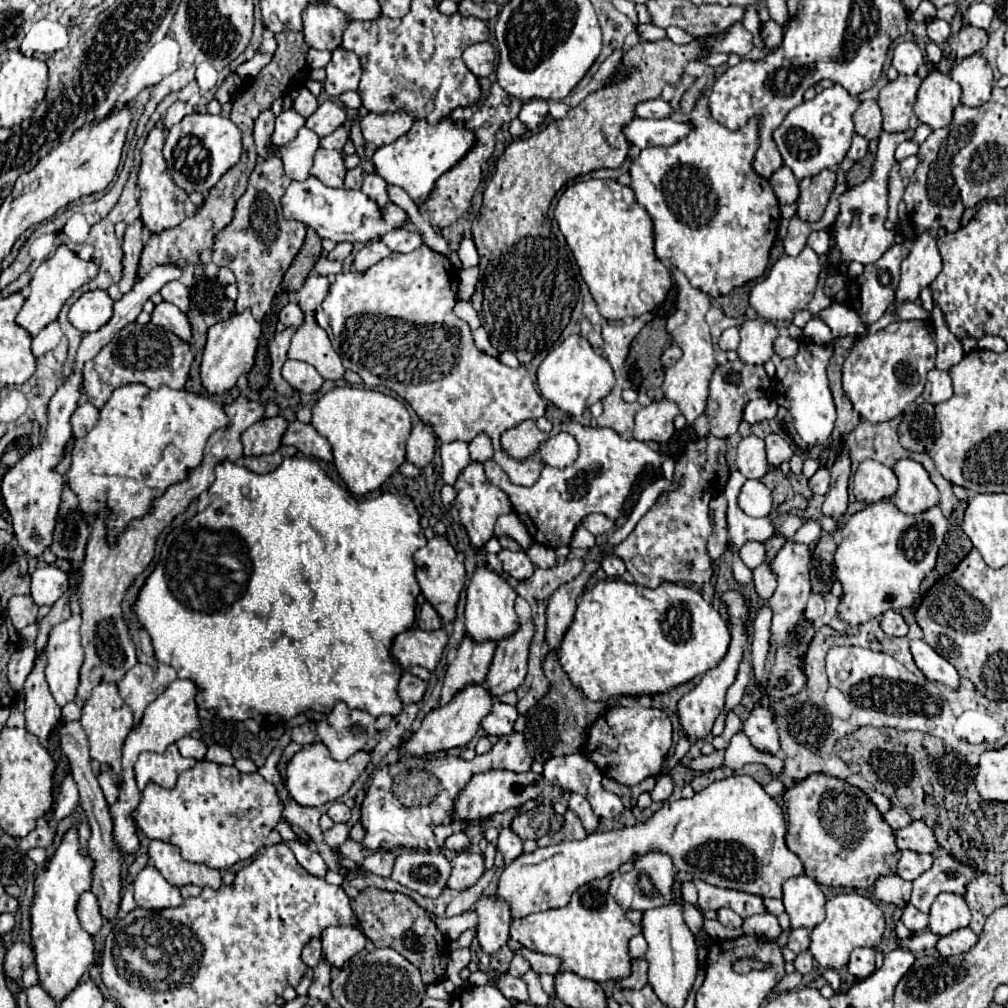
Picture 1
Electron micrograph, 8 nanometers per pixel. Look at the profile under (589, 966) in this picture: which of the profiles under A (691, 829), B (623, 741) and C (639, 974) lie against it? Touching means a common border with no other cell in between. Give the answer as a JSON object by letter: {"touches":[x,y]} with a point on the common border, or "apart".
{"A":{"touches":[573,892]},"B":"apart","C":{"touches":[628,975]}}

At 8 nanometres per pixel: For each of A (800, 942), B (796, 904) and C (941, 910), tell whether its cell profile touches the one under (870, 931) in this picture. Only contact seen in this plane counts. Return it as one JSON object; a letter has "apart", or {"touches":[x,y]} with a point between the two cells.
{"A":{"touches":[808,939]},"B":{"touches":[824,917]},"C":"apart"}

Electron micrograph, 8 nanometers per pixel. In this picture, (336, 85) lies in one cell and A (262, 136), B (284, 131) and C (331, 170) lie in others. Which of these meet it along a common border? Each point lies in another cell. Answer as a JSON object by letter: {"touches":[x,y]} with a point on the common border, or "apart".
{"A":"apart","B":"apart","C":"apart"}

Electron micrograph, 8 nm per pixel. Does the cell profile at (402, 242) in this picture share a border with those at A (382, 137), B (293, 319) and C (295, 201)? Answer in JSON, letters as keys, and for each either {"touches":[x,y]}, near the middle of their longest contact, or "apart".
{"A":"apart","B":"apart","C":{"touches":[390,230]}}

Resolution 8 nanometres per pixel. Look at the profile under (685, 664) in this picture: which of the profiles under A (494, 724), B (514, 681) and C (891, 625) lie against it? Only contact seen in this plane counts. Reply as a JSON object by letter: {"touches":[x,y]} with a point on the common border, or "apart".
{"A":"apart","B":"apart","C":"apart"}

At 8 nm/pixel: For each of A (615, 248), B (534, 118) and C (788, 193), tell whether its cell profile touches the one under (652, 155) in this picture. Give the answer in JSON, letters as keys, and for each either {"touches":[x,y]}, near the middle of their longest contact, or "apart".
{"A":{"touches":[652,225]},"B":"apart","C":{"touches":[774,193]}}

